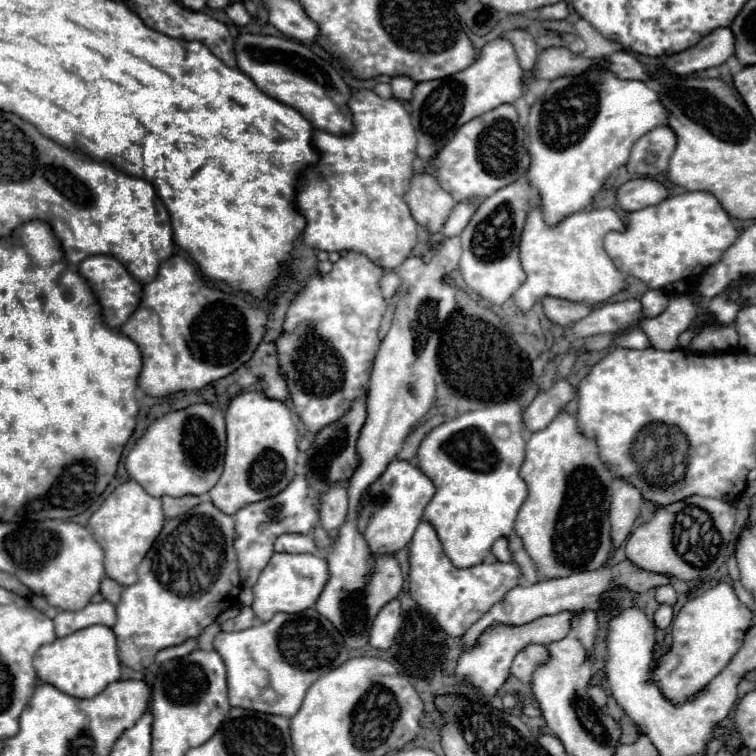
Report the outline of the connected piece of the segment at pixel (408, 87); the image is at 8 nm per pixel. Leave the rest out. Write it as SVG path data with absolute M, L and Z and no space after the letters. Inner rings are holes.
M392 77L390 81L392 85L392 93L396 99L402 99L402 101L410 101L412 99L412 91L416 87L416 83L408 77Z

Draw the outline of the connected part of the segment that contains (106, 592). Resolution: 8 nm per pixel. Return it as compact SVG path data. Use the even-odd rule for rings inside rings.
M104 577L104 579L102 579L102 583L100 583L100 593L102 593L102 597L104 597L108 603L116 605L116 603L120 601L122 585L120 585L120 583L116 583L114 579L108 579L108 577Z

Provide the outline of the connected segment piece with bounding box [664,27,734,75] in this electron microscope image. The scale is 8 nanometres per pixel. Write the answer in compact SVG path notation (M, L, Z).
M720 27L710 35L706 35L704 39L700 39L688 51L670 55L664 61L664 65L678 75L690 75L708 67L722 65L732 55L734 55L734 35L728 27Z

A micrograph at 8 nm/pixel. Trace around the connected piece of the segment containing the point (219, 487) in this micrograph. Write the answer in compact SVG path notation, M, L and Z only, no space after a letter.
M256 391L238 393L226 409L228 447L224 457L224 473L210 491L212 503L234 515L248 503L268 499L280 493L296 475L298 429L290 407L278 399L270 399Z

